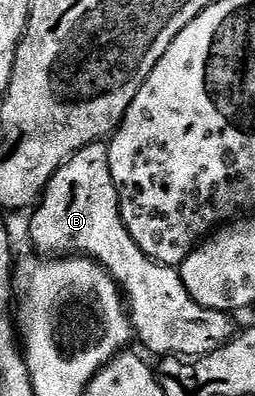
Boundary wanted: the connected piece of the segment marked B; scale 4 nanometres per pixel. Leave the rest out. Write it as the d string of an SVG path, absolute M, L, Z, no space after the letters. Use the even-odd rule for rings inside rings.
M108 143L92 144L71 157L53 175L39 206L32 212L29 236L38 253L46 257L87 256L109 272L123 293L136 339L145 343L146 353L154 352L157 358L196 358L219 350L233 339L235 325L230 313L204 308L195 302L180 271L143 254L135 238L131 238L121 217L119 194L111 178Z

